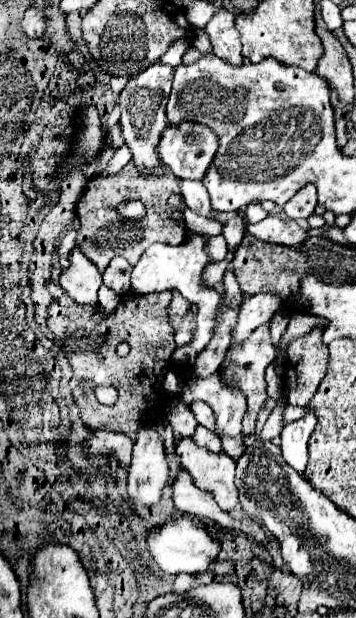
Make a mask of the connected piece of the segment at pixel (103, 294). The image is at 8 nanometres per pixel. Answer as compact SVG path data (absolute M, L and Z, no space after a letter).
M101 287L99 289L99 307L103 313L111 313L115 311L115 307L119 305L119 297L109 289L109 287Z

